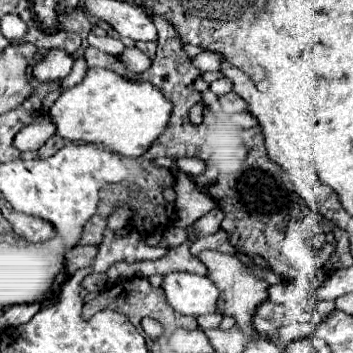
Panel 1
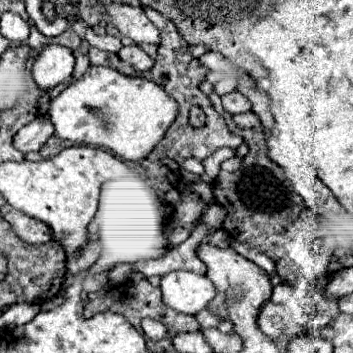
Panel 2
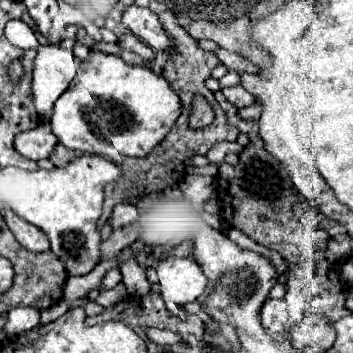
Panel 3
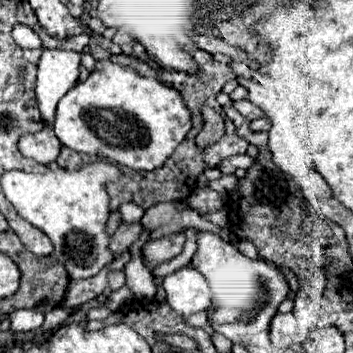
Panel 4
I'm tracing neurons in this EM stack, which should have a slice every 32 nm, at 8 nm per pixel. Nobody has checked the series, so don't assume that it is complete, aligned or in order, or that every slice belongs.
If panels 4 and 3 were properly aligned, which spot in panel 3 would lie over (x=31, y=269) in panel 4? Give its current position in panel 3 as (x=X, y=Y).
(x=27, y=267)

